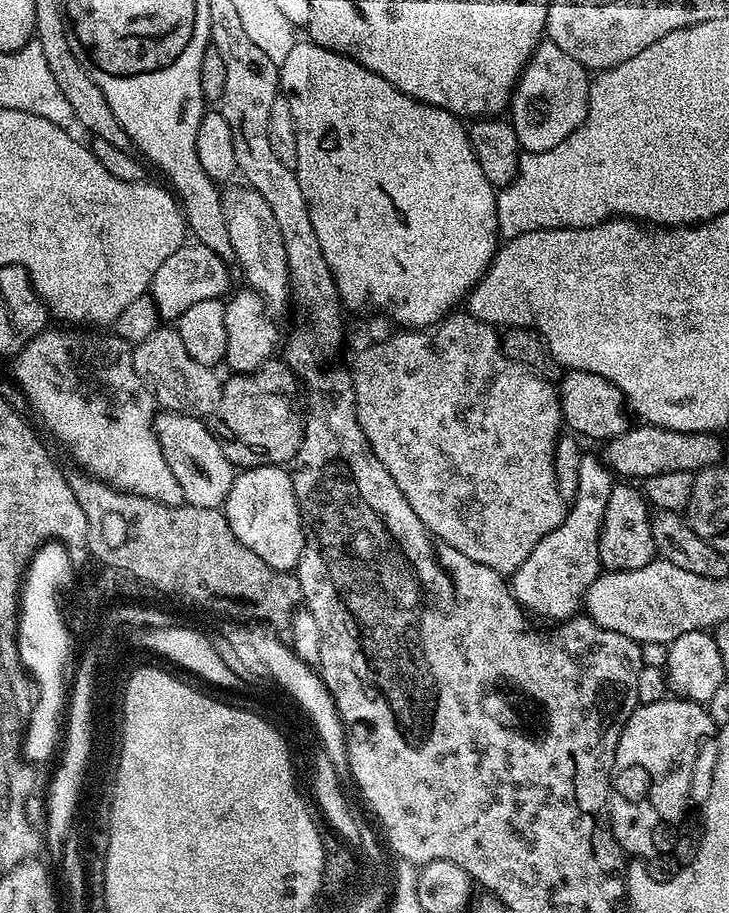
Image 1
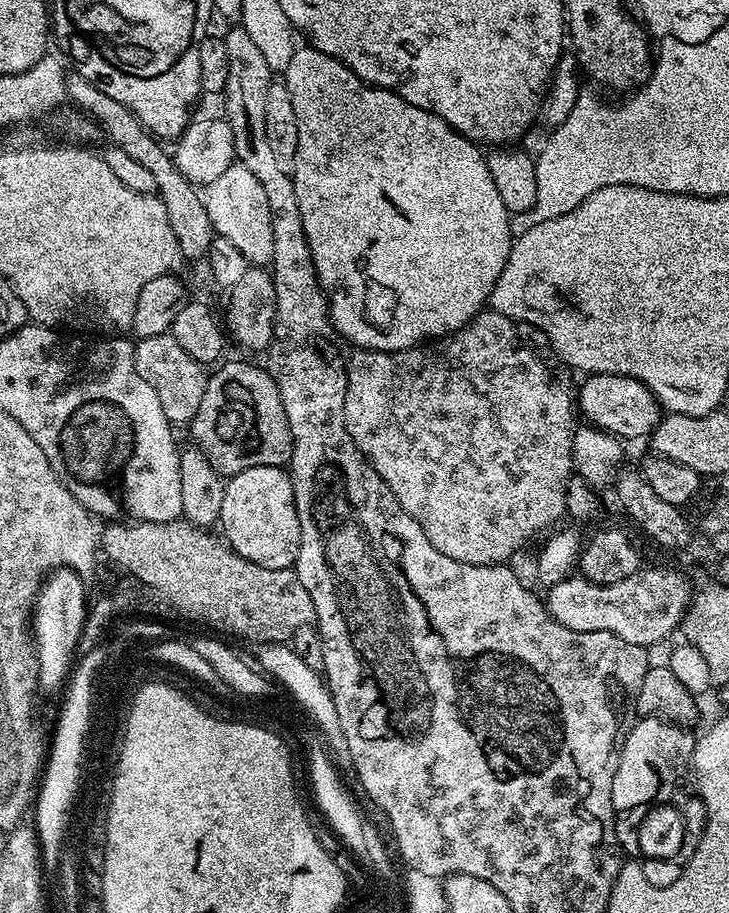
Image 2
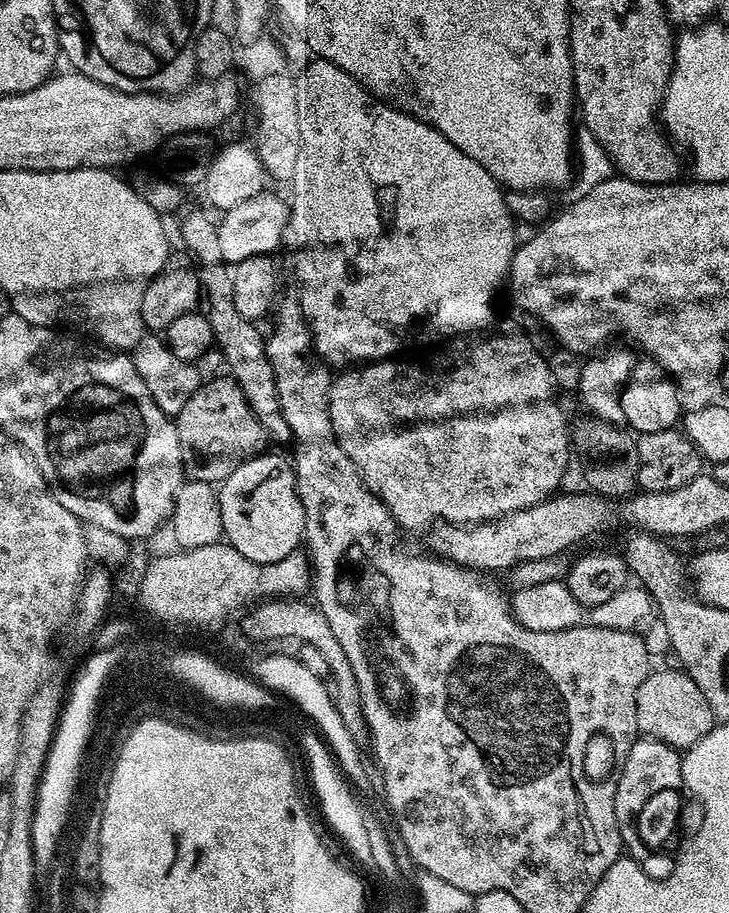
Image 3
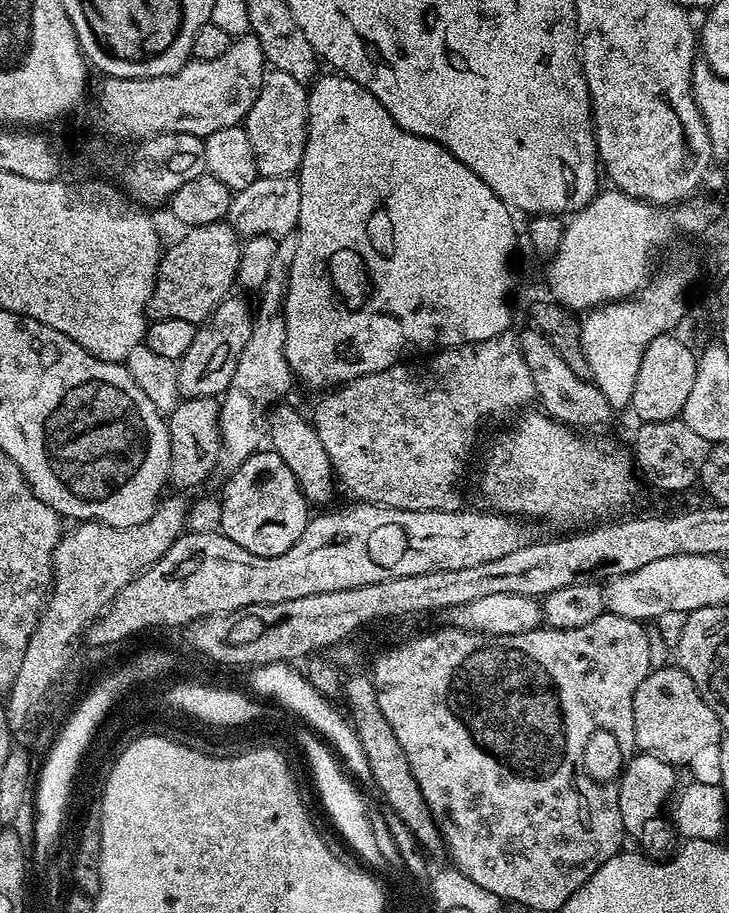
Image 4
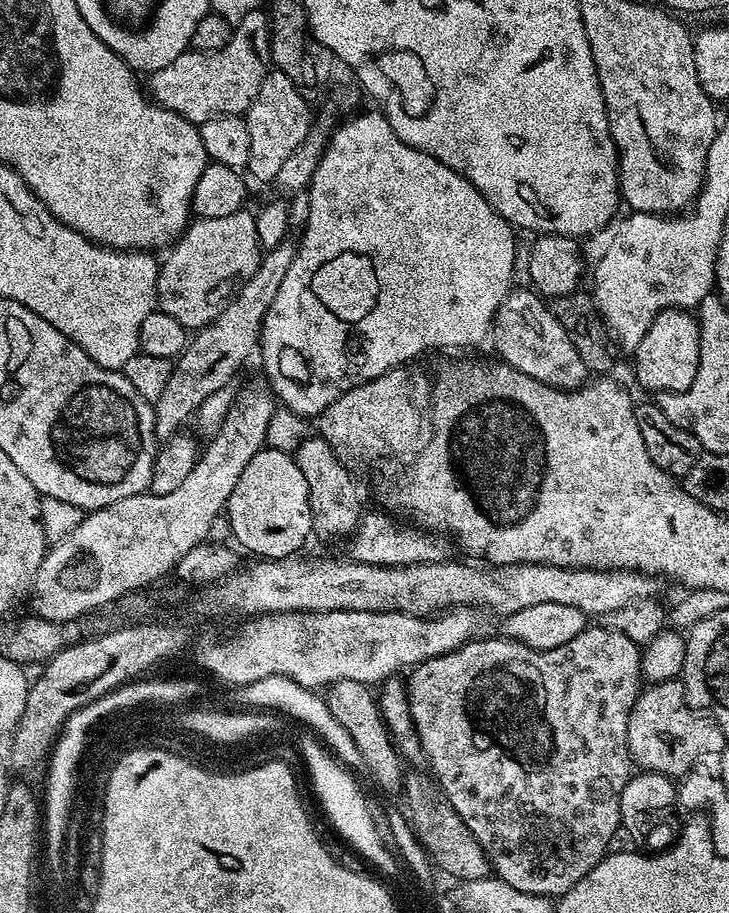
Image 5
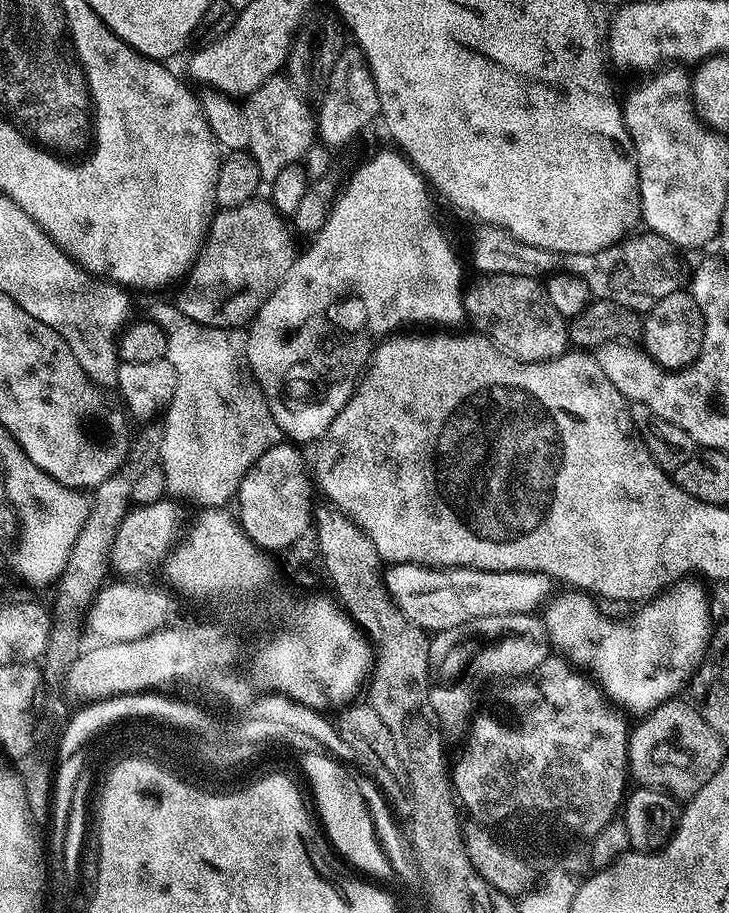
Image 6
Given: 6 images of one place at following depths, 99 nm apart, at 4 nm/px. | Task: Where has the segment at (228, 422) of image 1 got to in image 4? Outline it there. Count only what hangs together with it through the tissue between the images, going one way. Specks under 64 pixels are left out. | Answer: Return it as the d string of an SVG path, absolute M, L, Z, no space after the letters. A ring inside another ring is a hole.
M213 397L184 398L176 409L167 413L168 437L170 438L170 474L168 479L173 489L196 488L220 464L220 406Z

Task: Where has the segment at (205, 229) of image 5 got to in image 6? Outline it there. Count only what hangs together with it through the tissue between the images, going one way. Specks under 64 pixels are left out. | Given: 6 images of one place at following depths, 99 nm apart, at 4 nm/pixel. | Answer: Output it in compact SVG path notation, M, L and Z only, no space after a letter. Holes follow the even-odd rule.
M250 199L242 206L220 208L211 217L204 244L188 269L186 278L179 281L180 289L174 297L176 307L186 318L208 327L239 328L247 325L296 261L298 240L289 221L267 199L260 199Z

